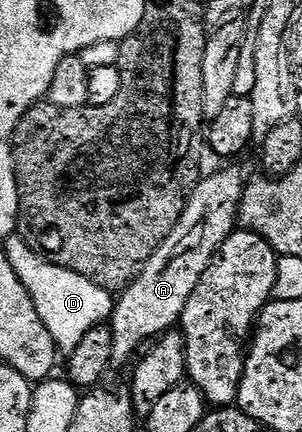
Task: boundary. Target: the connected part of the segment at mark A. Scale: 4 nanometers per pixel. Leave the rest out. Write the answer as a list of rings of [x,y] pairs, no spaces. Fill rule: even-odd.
[[[228,168],[225,172],[216,172],[213,176],[207,176],[205,175],[192,191],[182,210],[182,218],[178,218],[174,230],[170,230],[170,234],[160,243],[158,250],[154,250],[152,257],[145,262],[144,269],[127,288],[119,293],[115,301],[110,317],[113,365],[124,364],[128,359],[131,361],[137,355],[136,347],[143,340],[151,341],[153,338],[159,338],[179,325],[182,310],[186,302],[190,302],[190,294],[194,294],[194,286],[198,286],[201,274],[212,263],[220,244],[226,242],[226,238],[237,227],[240,196],[244,193],[245,177],[240,177],[240,172],[236,168]]]

